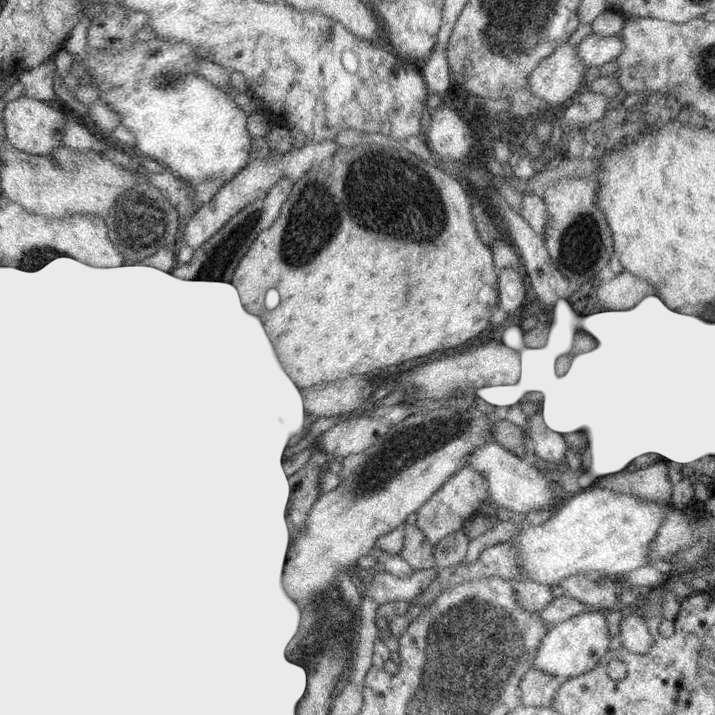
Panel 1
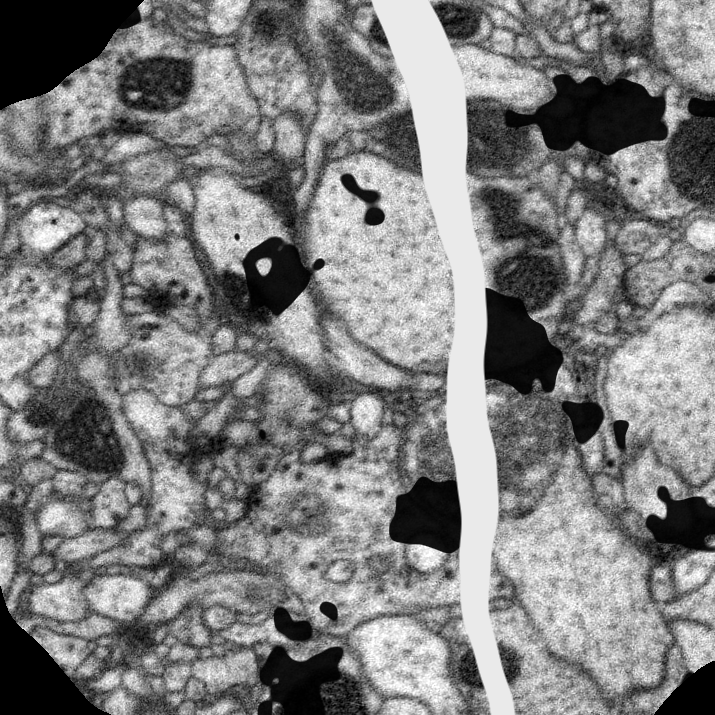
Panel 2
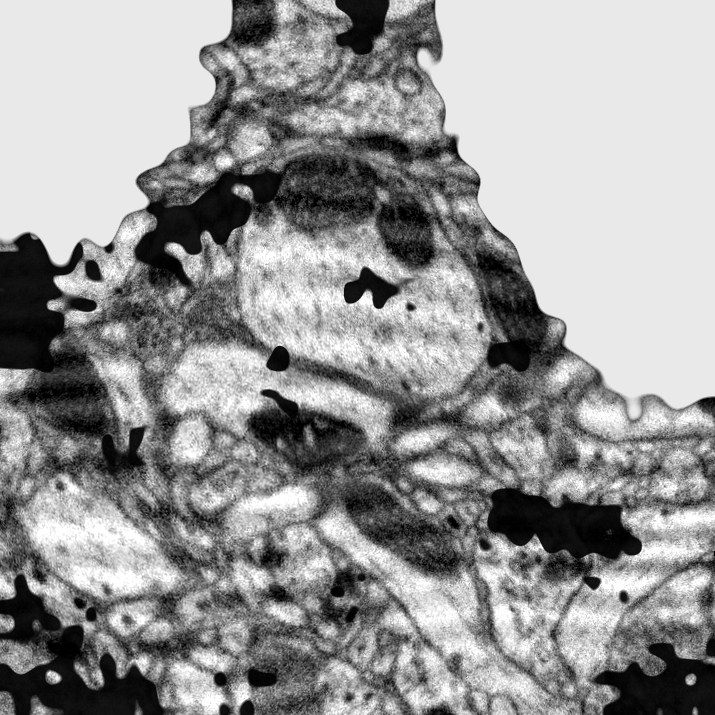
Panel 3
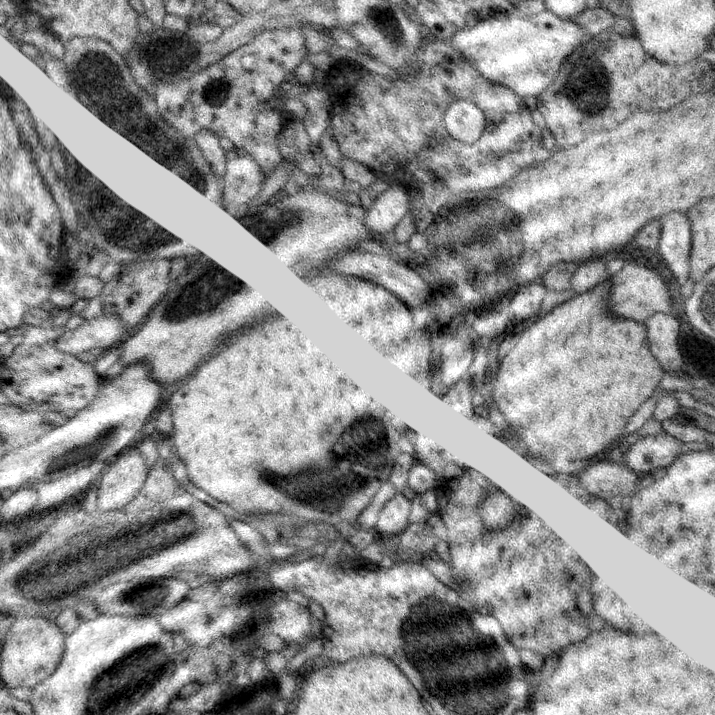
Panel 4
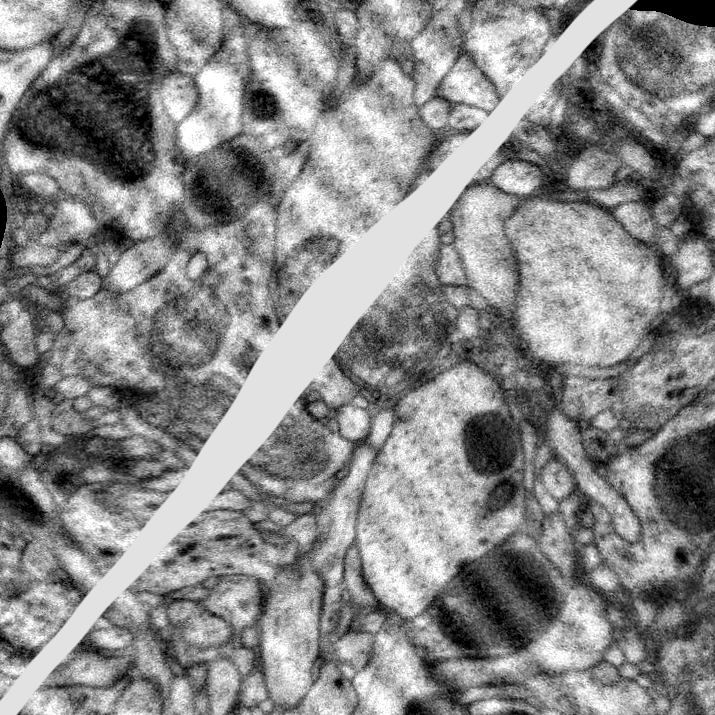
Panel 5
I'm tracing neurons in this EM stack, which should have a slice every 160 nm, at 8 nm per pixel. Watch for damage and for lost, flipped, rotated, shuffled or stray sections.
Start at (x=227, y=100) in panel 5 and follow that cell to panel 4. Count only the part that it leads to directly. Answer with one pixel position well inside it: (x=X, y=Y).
(x=524, y=54)

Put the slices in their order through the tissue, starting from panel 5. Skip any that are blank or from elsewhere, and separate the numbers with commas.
5, 2, 4, 3, 1

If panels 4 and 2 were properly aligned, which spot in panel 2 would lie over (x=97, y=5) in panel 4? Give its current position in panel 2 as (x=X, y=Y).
(x=11, y=462)

